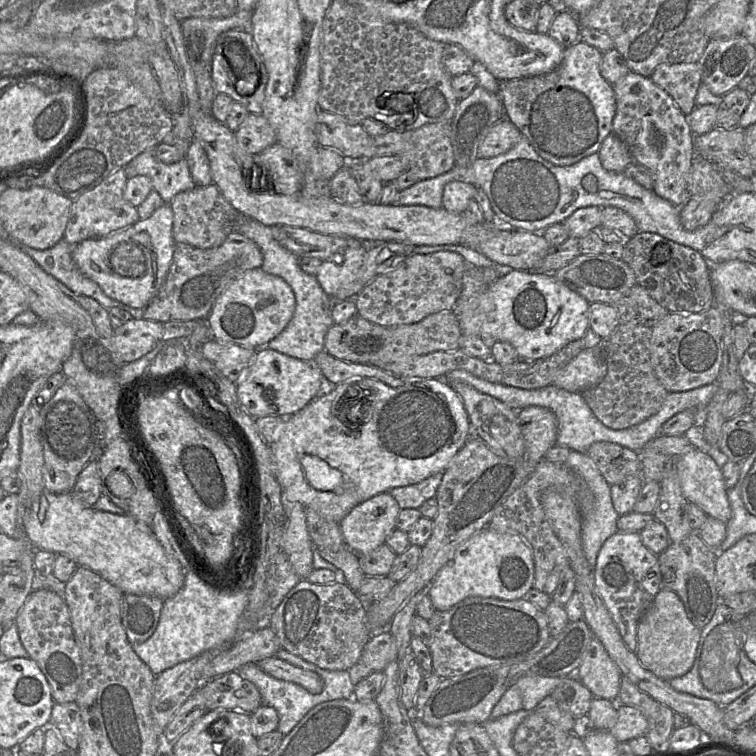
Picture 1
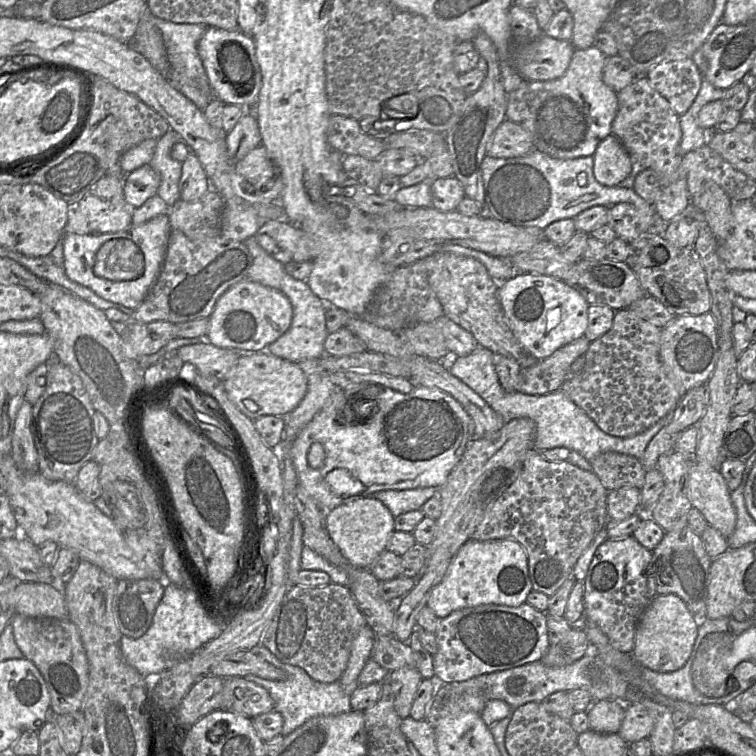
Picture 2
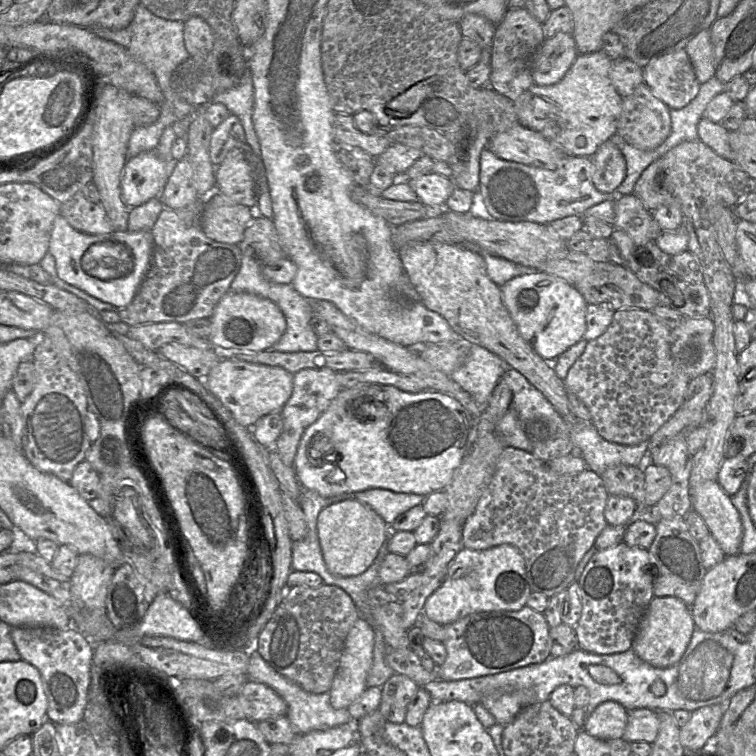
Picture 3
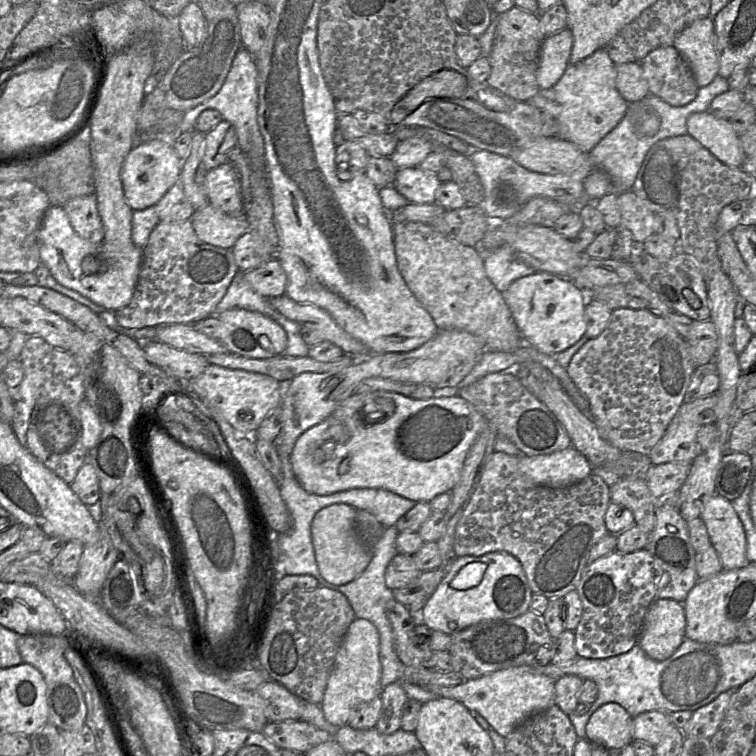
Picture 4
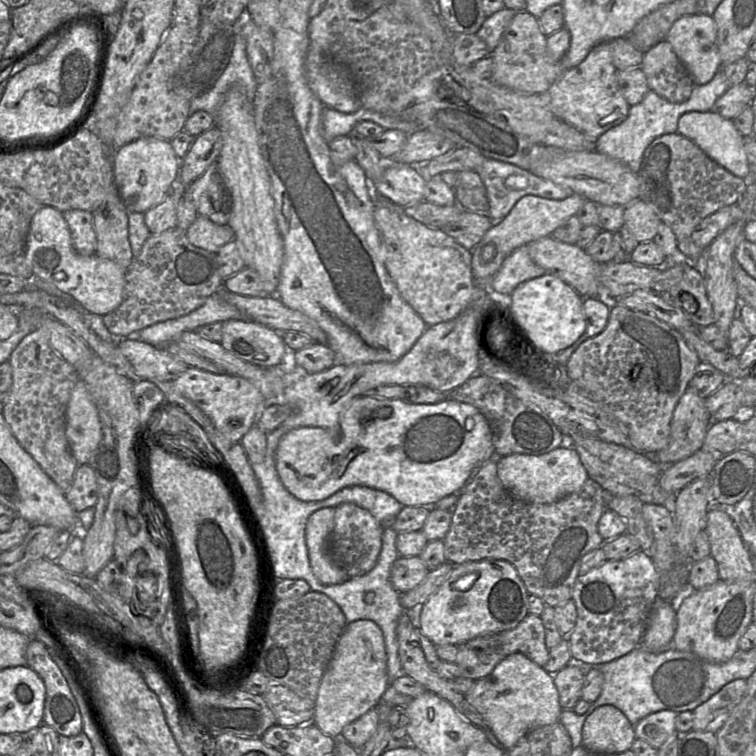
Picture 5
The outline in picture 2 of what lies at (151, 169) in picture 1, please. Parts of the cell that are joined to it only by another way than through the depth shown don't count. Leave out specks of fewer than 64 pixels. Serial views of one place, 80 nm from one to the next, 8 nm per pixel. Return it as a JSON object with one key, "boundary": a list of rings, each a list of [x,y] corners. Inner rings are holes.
{"boundary":[[[172,129],[158,139],[155,152],[148,164],[160,175],[157,194],[171,206],[179,199],[179,182],[182,174],[182,162],[171,157],[172,146],[180,140]]]}

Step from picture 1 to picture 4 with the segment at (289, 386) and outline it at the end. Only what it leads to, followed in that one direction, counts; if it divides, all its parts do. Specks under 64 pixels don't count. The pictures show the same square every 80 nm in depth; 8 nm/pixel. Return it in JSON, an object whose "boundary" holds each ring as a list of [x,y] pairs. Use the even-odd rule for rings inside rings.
{"boundary":[[[212,364],[190,382],[202,401],[208,402],[233,428],[246,434],[254,433],[264,418],[280,406],[285,393],[285,384],[271,376]]]}

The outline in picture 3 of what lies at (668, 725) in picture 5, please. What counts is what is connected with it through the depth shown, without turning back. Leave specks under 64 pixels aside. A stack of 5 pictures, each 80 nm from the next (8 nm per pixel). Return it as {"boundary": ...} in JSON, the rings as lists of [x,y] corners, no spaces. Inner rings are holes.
{"boundary":[[[638,708],[629,711],[628,723],[624,733],[627,741],[644,741],[653,744],[659,732],[660,721],[656,711]]]}

